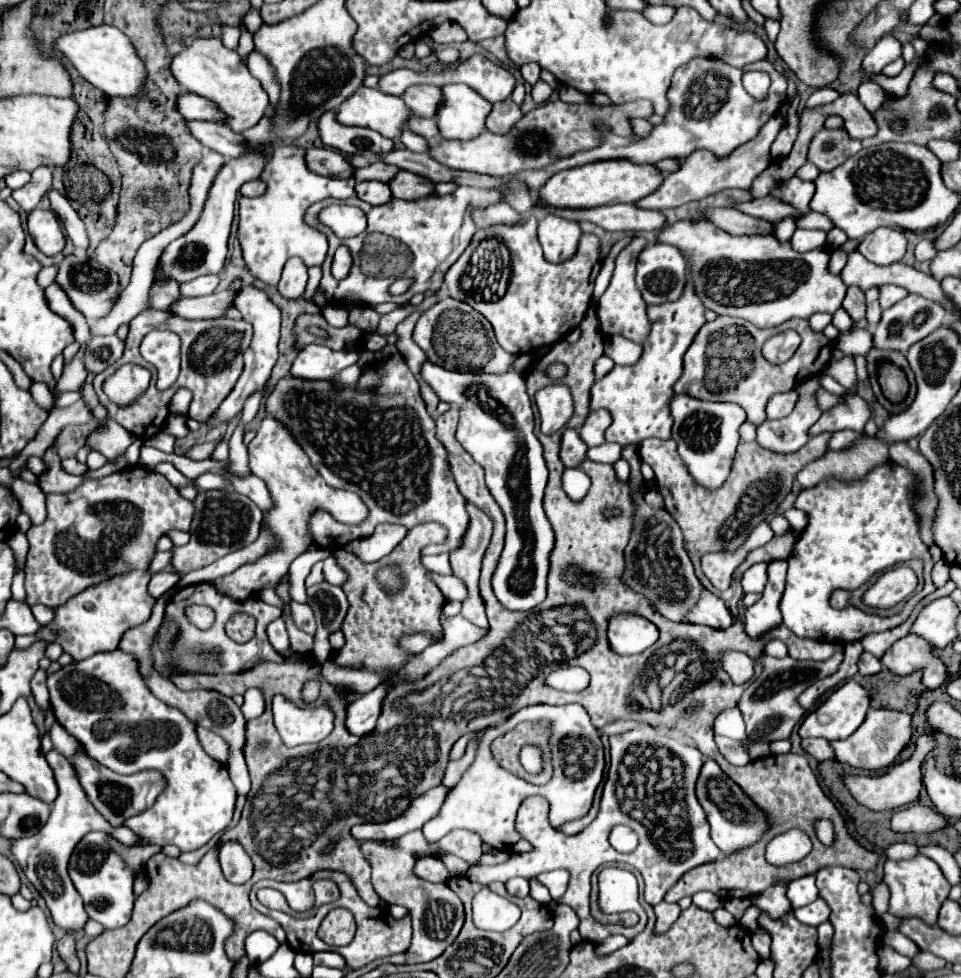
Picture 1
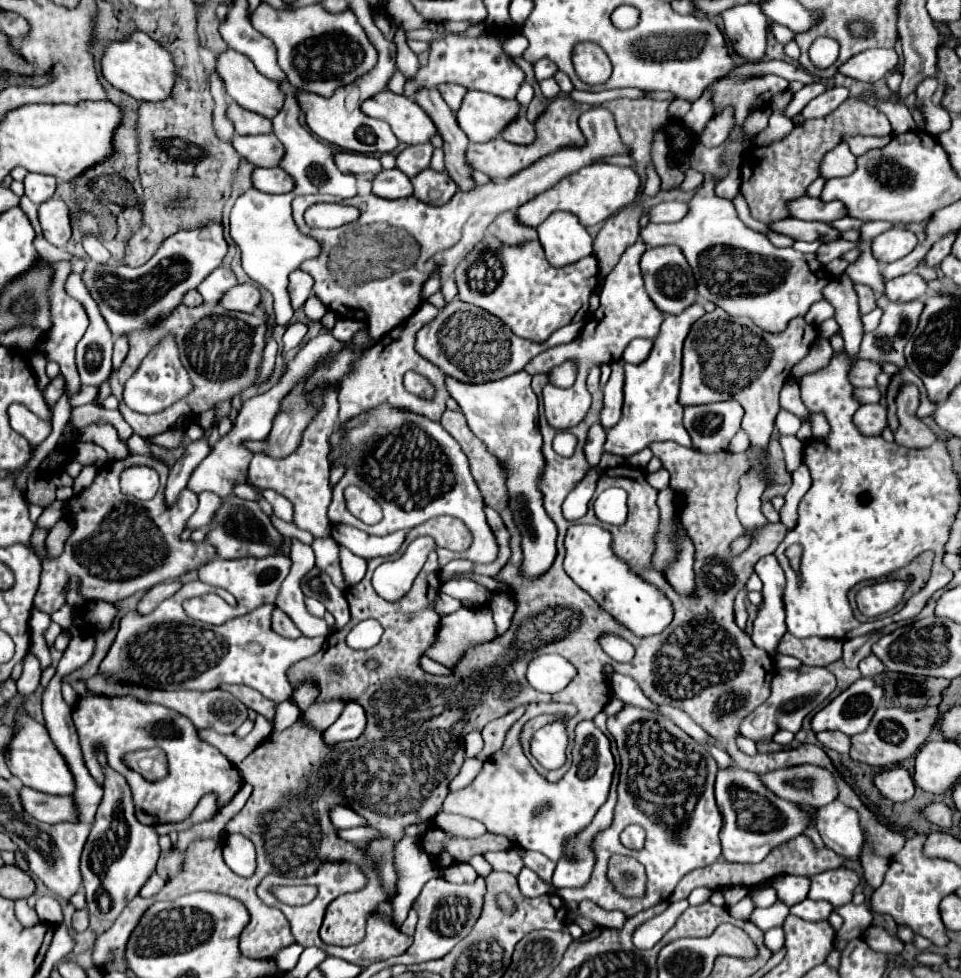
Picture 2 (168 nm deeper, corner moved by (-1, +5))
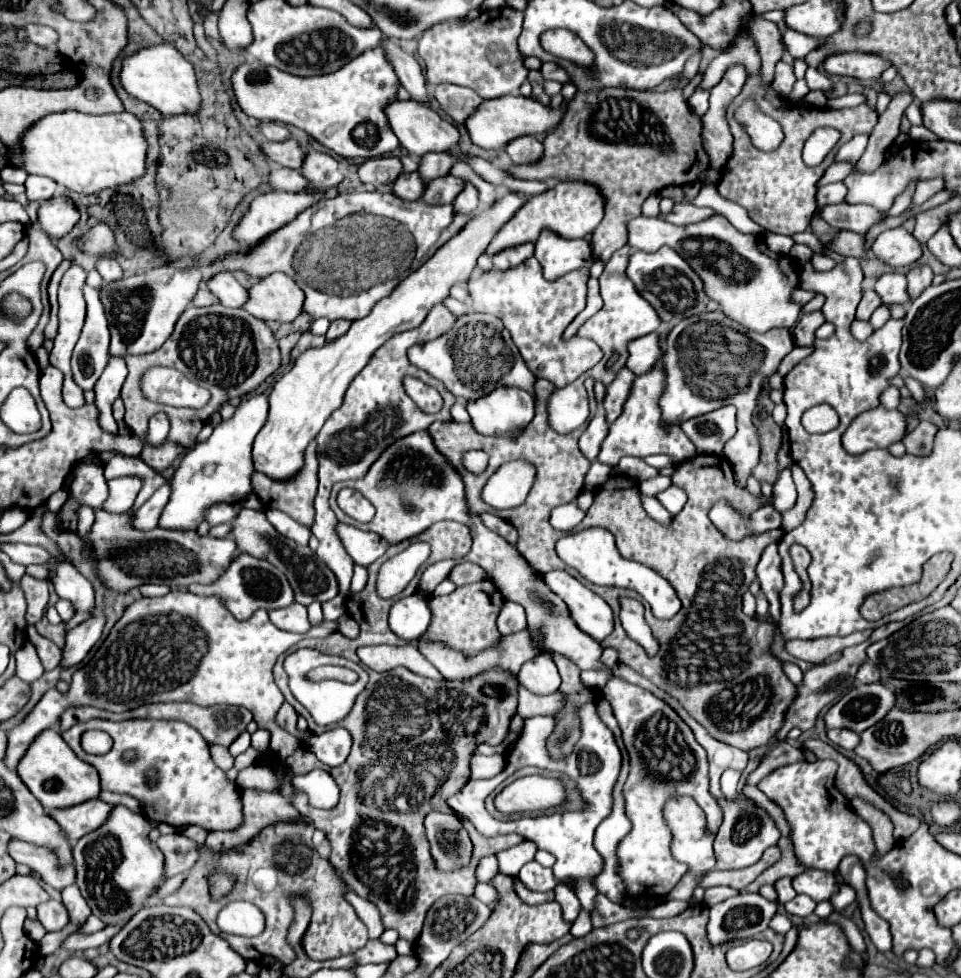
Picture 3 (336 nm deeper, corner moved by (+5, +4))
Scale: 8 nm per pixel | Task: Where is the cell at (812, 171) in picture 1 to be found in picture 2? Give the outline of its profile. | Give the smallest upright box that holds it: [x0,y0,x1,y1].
[820,142,856,178]

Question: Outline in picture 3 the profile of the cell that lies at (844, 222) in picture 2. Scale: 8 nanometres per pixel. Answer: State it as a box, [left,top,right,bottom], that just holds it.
[884,182,916,217]

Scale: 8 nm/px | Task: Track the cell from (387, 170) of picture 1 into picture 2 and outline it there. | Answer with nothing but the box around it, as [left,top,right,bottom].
[398,142,434,178]

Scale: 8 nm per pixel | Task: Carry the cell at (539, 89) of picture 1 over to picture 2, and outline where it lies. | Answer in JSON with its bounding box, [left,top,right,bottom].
[540,78,560,98]

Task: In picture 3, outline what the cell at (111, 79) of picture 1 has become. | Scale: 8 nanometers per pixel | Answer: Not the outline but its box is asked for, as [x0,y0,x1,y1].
[120,43,200,115]

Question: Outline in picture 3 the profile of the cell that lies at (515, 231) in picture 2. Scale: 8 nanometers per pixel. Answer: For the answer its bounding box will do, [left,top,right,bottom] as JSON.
[492,243,534,269]

